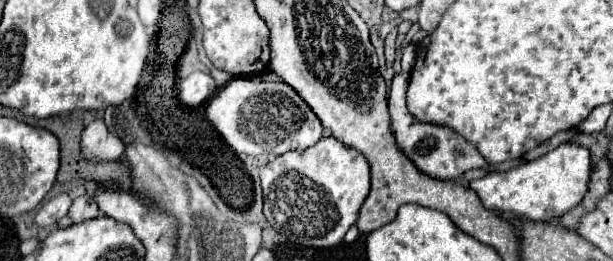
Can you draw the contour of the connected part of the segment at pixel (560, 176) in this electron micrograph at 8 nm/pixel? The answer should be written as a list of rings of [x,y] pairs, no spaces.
[[[564,143],[540,159],[528,161],[516,169],[504,173],[488,173],[482,179],[472,181],[470,189],[476,191],[482,205],[490,211],[526,221],[550,221],[562,217],[584,199],[588,193],[590,175],[590,151],[576,143]]]

